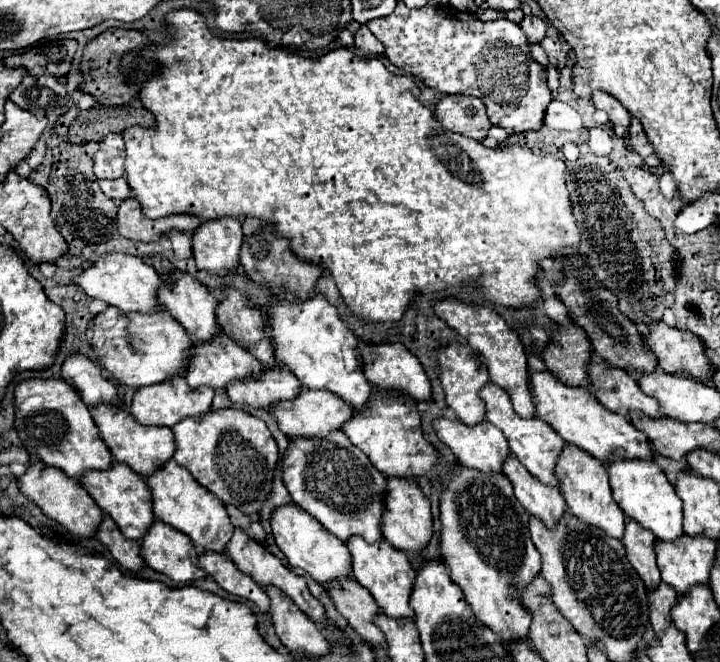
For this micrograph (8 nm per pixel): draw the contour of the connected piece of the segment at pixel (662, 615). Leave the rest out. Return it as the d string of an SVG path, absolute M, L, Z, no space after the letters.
M660 583L650 593L650 623L656 635L662 635L672 625L670 611L676 603L678 603L678 593L666 583Z

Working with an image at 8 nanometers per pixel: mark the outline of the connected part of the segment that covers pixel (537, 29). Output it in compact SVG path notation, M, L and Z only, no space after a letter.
M524 17L520 27L526 33L528 43L540 43L546 37L546 23L540 17Z

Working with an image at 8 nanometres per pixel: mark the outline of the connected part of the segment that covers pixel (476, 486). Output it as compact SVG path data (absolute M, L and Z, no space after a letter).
M460 467L456 477L450 481L448 489L442 491L440 497L440 519L442 519L442 555L444 563L450 569L450 577L464 591L466 601L470 603L474 615L492 629L504 645L512 641L528 641L528 629L532 623L532 613L522 605L522 591L530 585L530 581L540 573L540 553L536 551L530 531L528 519L530 515L514 497L514 489L504 475L480 473L476 469Z

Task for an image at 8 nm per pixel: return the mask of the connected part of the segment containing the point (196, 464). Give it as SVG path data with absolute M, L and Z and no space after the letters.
M238 409L210 411L202 419L190 417L182 425L174 425L172 431L176 439L174 461L178 465L186 467L202 487L226 505L234 505L246 515L260 513L272 493L278 463L278 445L262 419Z

